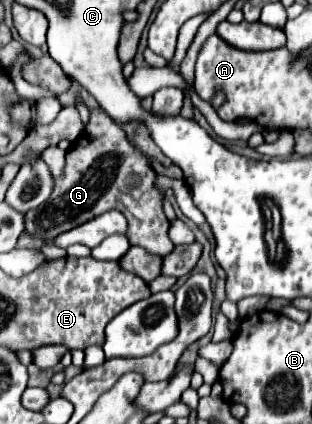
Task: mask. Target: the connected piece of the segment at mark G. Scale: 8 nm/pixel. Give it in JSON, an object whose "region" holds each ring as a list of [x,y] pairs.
{"region":[[[92,110],[84,134],[66,154],[64,174],[54,180],[50,198],[40,208],[24,214],[24,230],[34,238],[50,240],[108,210],[120,210],[128,220],[126,236],[130,244],[142,246],[158,256],[168,256],[174,244],[168,238],[170,222],[164,216],[162,196],[154,188],[154,178],[156,172],[150,168],[150,162],[128,142],[122,128],[118,128],[104,110]]]}

